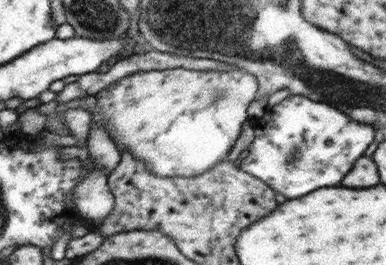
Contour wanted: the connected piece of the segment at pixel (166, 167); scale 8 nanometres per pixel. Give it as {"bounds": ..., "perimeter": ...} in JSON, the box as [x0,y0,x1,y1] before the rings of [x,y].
{"bounds":[91,68,259,177],"perimeter":[[[173,68],[166,70],[151,70],[151,71],[135,71],[131,72],[128,76],[120,78],[110,84],[109,88],[98,92],[95,95],[96,105],[96,116],[91,115],[91,126],[94,128],[102,128],[106,134],[109,134],[110,138],[116,143],[116,146],[122,150],[121,152],[130,152],[136,160],[142,160],[148,164],[148,170],[152,174],[160,177],[195,177],[199,174],[204,174],[206,170],[210,170],[212,166],[222,162],[226,159],[226,156],[232,150],[232,146],[236,144],[240,132],[242,132],[242,124],[249,118],[247,113],[248,106],[256,98],[258,94],[259,83],[257,78],[248,73],[247,71],[241,70],[240,68],[232,68],[224,72],[218,72],[218,70],[202,70],[202,72],[196,72],[196,70],[184,70],[184,68]]]}

